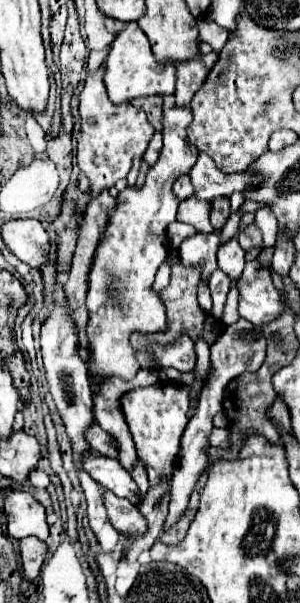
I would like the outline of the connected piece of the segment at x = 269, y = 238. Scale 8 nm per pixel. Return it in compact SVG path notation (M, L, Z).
M259 209L255 215L255 223L261 227L263 247L265 249L273 247L277 241L277 229L279 229L279 223L277 223L277 217L273 215L273 211L271 209Z

